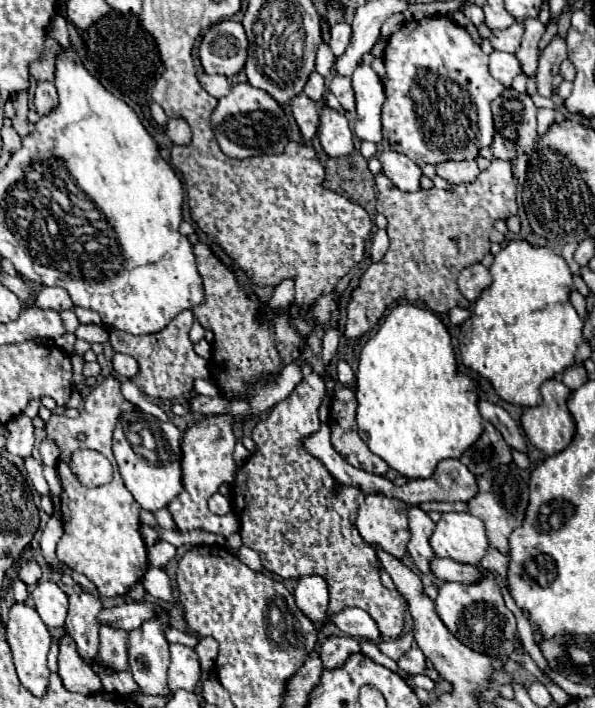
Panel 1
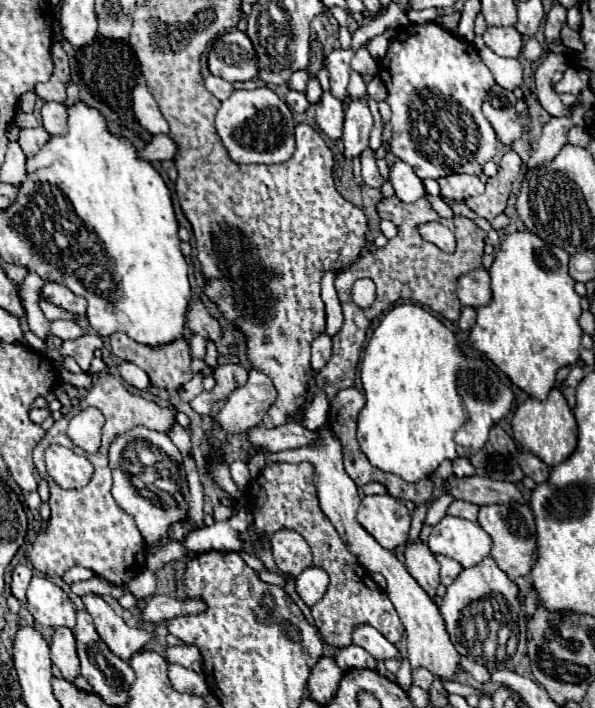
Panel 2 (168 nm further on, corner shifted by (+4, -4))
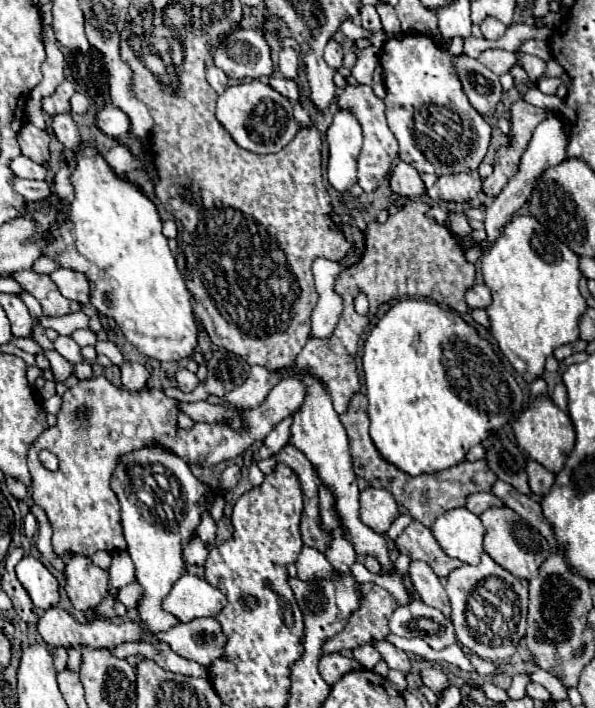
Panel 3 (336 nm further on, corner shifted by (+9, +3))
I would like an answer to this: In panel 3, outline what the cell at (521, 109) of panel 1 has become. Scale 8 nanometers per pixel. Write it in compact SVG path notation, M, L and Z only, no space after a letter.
M460 54L454 58L460 82L468 94L470 104L480 114L490 114L500 104L504 92L500 86L500 80L494 72L490 72L486 66L482 66L478 60Z

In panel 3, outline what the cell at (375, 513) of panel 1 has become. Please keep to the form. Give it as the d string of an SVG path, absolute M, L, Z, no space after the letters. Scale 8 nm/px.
M366 488L360 492L360 520L376 534L384 534L398 516L398 504L388 490Z

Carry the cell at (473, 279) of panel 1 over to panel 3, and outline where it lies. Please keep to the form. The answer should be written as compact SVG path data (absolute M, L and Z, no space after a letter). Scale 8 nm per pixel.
M474 284L472 288L466 290L464 298L466 298L466 304L470 308L486 308L490 304L490 300L492 300L490 290L486 288L486 284Z

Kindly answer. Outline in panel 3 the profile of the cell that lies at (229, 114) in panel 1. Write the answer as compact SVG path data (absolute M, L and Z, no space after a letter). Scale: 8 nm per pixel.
M260 80L230 86L224 94L220 94L216 118L240 148L256 154L280 152L294 140L298 132L298 124L292 116L292 104L282 94L278 94L270 84L264 84Z

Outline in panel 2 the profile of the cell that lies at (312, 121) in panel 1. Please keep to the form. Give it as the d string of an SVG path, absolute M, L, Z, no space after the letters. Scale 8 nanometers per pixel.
M289 89L289 93L285 95L285 103L295 113L305 113L307 107L309 107L309 101L305 99L305 93L299 93L299 91L293 91L293 89Z

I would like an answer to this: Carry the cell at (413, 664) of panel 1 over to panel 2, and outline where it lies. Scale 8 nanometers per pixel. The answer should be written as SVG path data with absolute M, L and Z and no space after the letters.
M417 669L413 671L413 683L419 685L421 689L431 689L431 683L433 683L433 675L427 671L427 669Z

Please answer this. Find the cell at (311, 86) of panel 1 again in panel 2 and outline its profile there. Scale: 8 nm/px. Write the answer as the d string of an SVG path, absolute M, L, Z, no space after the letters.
M295 71L295 75L291 75L291 79L289 79L289 87L295 91L305 91L307 79L309 79L307 71Z

